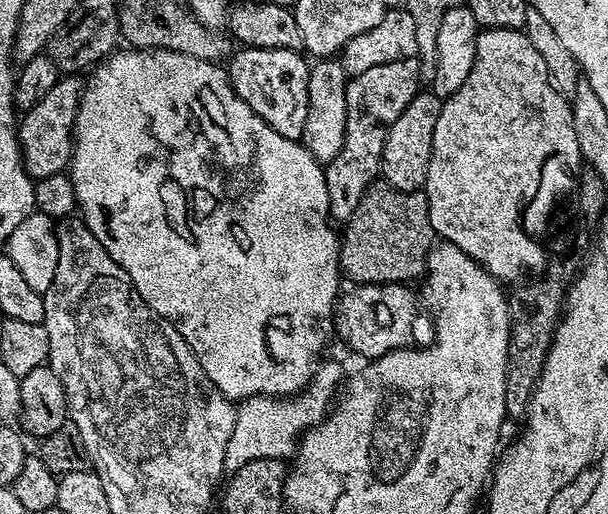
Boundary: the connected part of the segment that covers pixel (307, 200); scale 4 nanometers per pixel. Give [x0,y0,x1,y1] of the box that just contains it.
[68,48,340,400]

